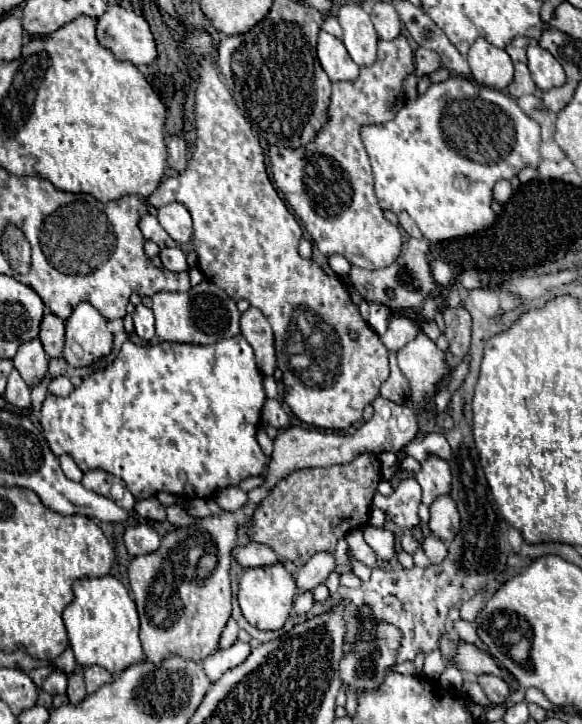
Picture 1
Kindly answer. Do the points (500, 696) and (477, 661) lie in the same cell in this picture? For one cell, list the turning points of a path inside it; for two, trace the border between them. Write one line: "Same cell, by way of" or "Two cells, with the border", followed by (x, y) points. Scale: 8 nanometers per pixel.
Two cells, with the border (473, 678), (481, 676), (482, 674), (495, 674), (496, 676), (502, 678), (502, 680), (506, 680), (508, 684), (511, 684), (513, 686)

